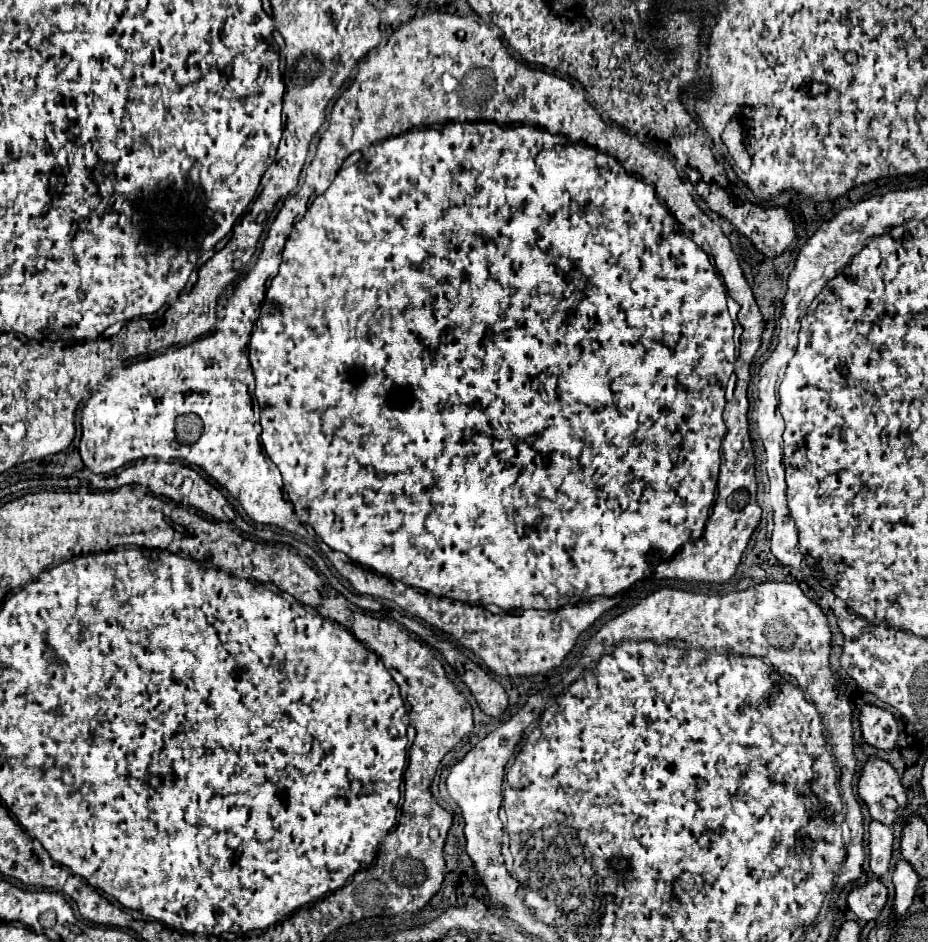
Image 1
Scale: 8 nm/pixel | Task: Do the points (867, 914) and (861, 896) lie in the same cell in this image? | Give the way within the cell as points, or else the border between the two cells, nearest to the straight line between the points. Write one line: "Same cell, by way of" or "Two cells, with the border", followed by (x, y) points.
Same cell, by way of (861, 906)

